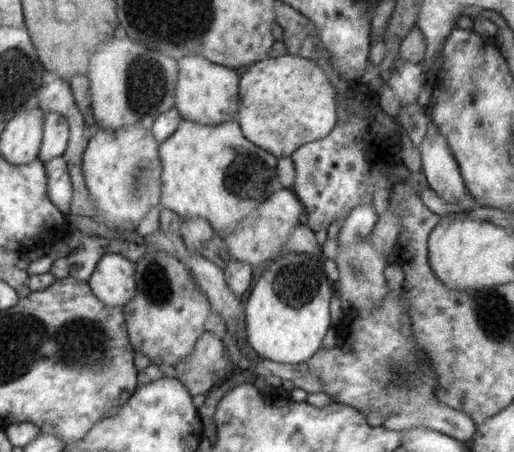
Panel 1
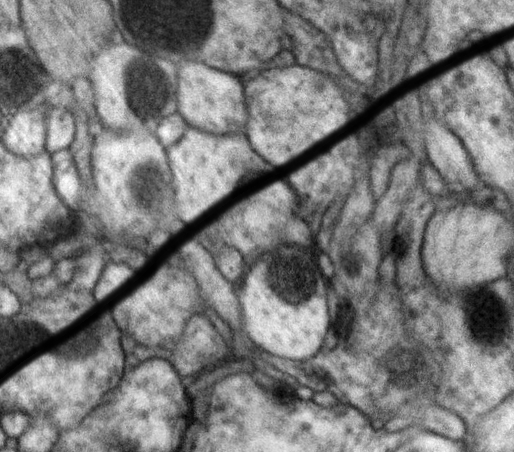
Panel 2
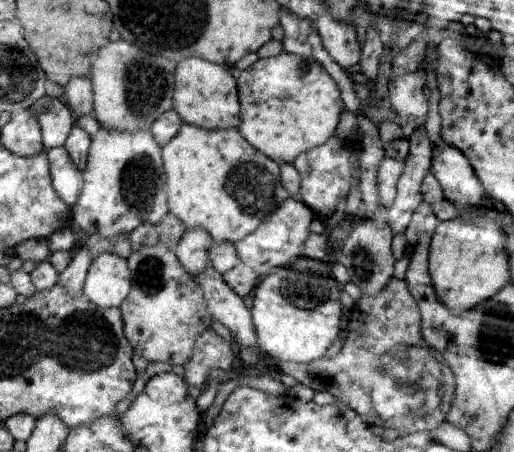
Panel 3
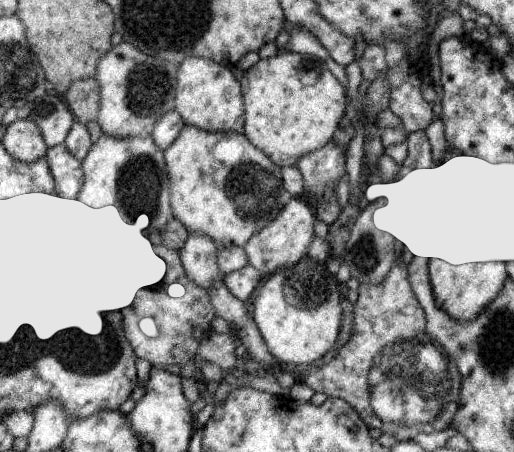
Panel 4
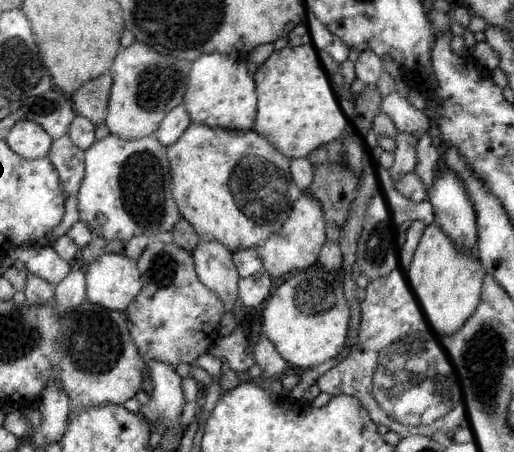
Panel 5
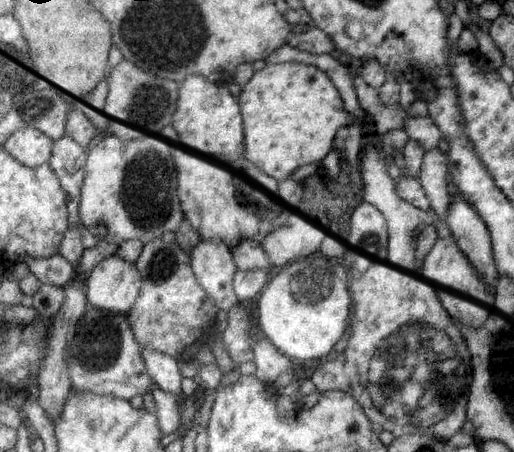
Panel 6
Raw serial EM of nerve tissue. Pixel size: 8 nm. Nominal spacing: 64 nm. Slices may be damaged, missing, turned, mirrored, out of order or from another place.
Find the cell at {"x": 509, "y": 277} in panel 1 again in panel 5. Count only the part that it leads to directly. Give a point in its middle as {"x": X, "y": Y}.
{"x": 443, "y": 284}

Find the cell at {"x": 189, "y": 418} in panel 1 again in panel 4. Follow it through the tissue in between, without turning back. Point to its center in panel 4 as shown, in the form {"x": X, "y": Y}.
{"x": 162, "y": 418}

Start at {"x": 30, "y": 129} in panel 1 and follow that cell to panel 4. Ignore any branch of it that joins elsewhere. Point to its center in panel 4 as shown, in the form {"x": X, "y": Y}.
{"x": 23, "y": 140}

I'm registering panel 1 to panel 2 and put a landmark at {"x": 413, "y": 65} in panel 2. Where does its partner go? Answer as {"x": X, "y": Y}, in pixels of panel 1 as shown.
{"x": 406, "y": 45}

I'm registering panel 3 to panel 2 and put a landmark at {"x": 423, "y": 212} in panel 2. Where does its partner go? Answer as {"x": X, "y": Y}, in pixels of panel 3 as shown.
{"x": 427, "y": 221}

